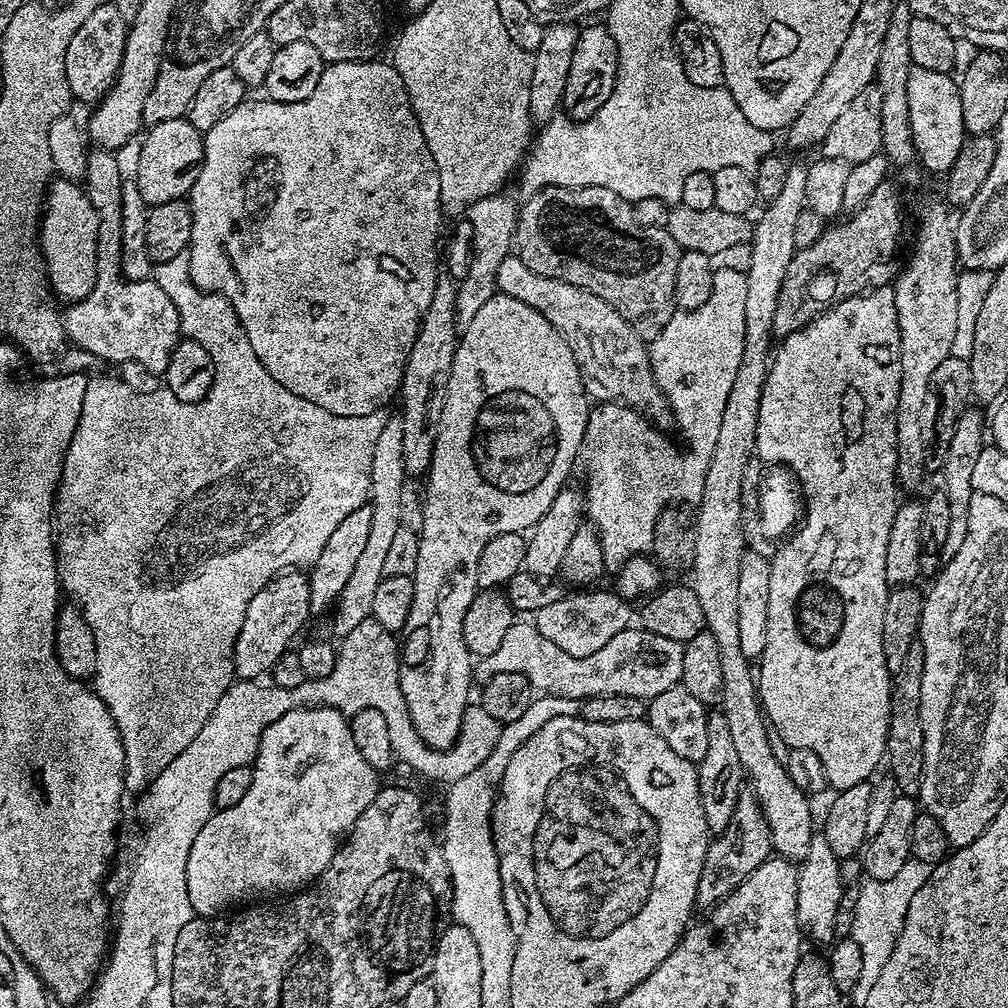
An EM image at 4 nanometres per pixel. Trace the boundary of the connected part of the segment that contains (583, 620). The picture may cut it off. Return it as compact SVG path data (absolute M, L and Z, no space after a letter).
M576 590L573 594L566 594L558 602L552 603L550 606L542 606L542 610L534 613L534 623L536 629L542 634L542 638L550 638L550 642L554 642L554 646L559 646L561 650L566 650L566 654L570 654L574 658L586 658L586 654L594 654L594 650L602 650L602 646L606 646L606 642L610 642L610 638L614 638L614 634L622 634L627 630L634 620L634 608L629 601L623 596L616 595L615 591L608 592L592 592L596 590Z

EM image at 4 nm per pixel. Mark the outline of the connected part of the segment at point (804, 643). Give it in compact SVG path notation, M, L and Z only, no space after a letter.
M891 287L878 288L869 291L867 294L852 296L848 300L841 300L839 304L832 305L828 311L823 312L823 314L817 316L816 319L811 320L802 330L798 330L794 334L783 337L783 339L779 341L778 347L775 349L774 355L770 361L766 386L762 390L762 406L758 406L756 456L759 457L759 459L764 459L766 462L765 465L791 468L792 473L800 482L802 496L806 501L806 519L783 541L783 544L785 543L784 548L782 548L782 546L777 547L775 549L775 555L771 557L770 618L766 622L766 650L760 655L758 661L758 691L760 693L760 702L771 731L775 733L777 737L780 735L781 738L785 740L785 745L787 745L788 748L814 750L814 754L818 754L818 758L822 758L822 770L826 770L828 788L832 790L858 786L859 784L871 781L873 779L871 777L872 771L874 771L879 764L881 767L882 761L886 756L884 747L886 746L886 738L888 737L890 698L892 697L892 682L894 676L893 673L888 671L888 667L886 666L886 654L882 654L882 618L886 614L886 602L888 601L888 593L890 591L890 585L886 578L886 548L890 546L890 526L894 526L894 514L898 507L898 499L896 500L896 488L898 489L898 481L896 479L896 411L898 410L898 394L900 393L901 382L902 354L900 353L900 327L898 326L898 318L896 317L896 293Z

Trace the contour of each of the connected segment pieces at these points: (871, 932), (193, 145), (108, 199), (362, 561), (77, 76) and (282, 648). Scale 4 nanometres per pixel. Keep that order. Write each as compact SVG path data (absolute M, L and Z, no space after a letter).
M909 858L906 866L902 866L902 870L894 874L894 878L865 879L861 883L858 902L854 906L854 926L850 937L854 942L858 942L858 951L862 954L862 978L858 978L858 986L854 986L850 993L850 1000L853 1000L856 1006L863 1006L866 1002L874 982L878 982L878 974L882 974L890 954L894 954L894 946L906 922L906 910L910 910L914 894L918 894L918 890L926 886L932 870L933 865Z
M170 118L170 122L158 122L147 131L143 133L144 141L136 156L134 179L138 194L142 194L149 206L185 199L204 165L204 133L199 132L187 118Z
M93 147L88 154L88 171L86 177L86 191L94 210L100 219L98 234L96 235L96 281L86 294L86 298L69 303L62 316L64 335L72 340L84 352L97 356L100 360L109 360L113 366L119 366L126 362L142 362L149 370L163 374L170 362L170 354L175 350L178 337L181 335L180 319L174 302L170 302L170 294L162 290L155 280L143 280L134 282L124 279L122 270L122 186L125 177L120 176L120 164L116 161L115 151Z
M398 418L385 419L382 434L378 434L378 443L374 445L374 462L370 462L370 530L366 534L366 547L354 562L354 571L346 586L342 586L340 597L331 609L332 628L337 637L343 637L357 626L358 622L371 617L374 606L374 594L378 582L382 582L382 565L386 553L404 516L404 459L402 458L402 422Z
M105 2L98 6L98 10L94 10L94 14L90 14L90 18L82 22L82 26L78 26L74 38L70 38L70 46L66 46L66 82L70 82L73 101L80 103L81 100L82 103L92 106L104 99L104 95L116 83L116 76L120 73L129 27L130 24L123 20L115 2Z
M300 570L281 572L274 577L246 606L246 618L234 646L232 661L236 667L236 676L241 680L259 681L271 673L274 662L282 658L284 652L293 647L292 639L296 631L307 622L312 612L310 606L310 586L307 575Z

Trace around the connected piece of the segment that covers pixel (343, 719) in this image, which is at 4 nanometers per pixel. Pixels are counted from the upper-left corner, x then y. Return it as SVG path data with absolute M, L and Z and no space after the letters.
M295 708L282 714L278 722L270 722L250 767L254 782L250 782L250 791L242 802L213 811L198 838L194 838L194 846L190 846L190 858L186 858L186 890L197 917L227 913L231 904L243 905L267 892L272 896L279 892L295 894L309 887L330 866L344 837L382 787L378 782L379 772L358 750L349 719L334 708Z

